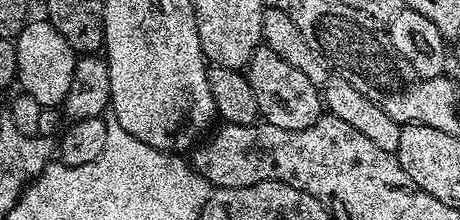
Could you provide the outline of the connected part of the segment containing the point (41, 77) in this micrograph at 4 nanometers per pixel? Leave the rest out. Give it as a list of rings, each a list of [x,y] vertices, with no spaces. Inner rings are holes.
[[[47,21],[41,23],[26,22],[25,28],[18,33],[17,45],[17,83],[26,95],[35,97],[41,107],[57,107],[65,98],[70,98],[79,75],[79,55],[73,46]]]

